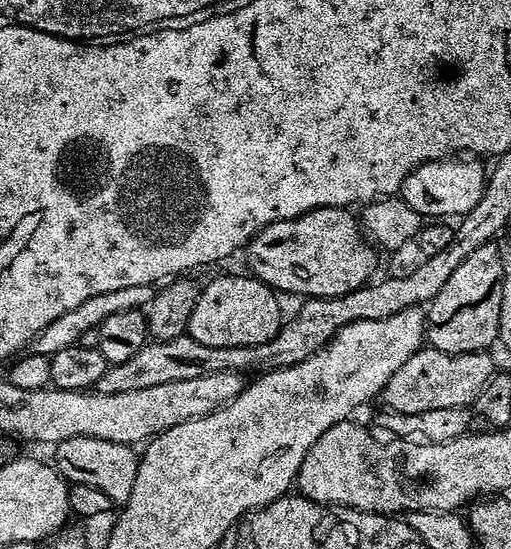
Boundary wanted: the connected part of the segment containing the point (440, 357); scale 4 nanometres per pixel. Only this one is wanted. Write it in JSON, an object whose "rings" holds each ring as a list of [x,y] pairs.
{"rings":[[[432,348],[416,350],[411,360],[387,380],[379,395],[380,401],[385,401],[384,409],[394,414],[431,412],[431,408],[472,407],[495,373],[491,355],[489,352],[448,354]]]}

